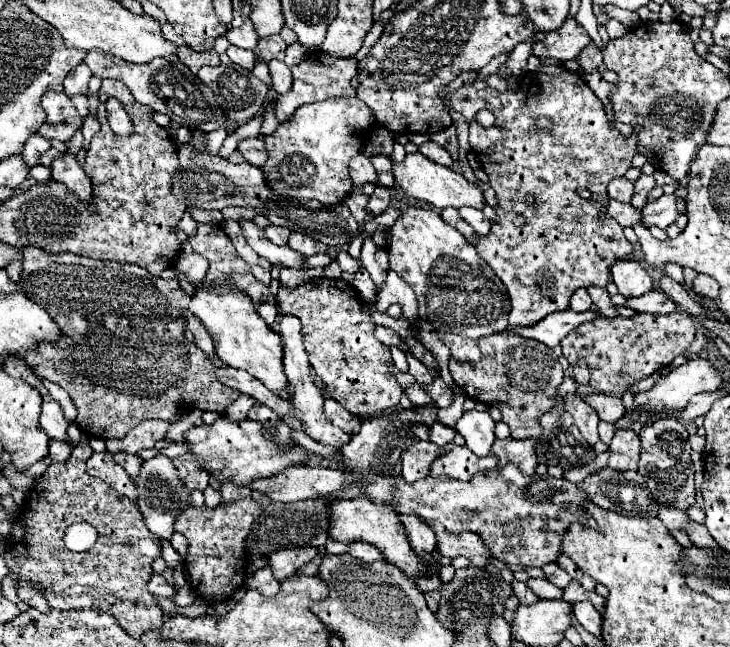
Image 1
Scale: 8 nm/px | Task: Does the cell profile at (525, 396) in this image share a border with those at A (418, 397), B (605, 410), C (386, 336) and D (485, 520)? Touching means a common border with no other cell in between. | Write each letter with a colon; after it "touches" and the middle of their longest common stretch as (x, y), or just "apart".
A: apart
B: apart
C: apart
D: apart

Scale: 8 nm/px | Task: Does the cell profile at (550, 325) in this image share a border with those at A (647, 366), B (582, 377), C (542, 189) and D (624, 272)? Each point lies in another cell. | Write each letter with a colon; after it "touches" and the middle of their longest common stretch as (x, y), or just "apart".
A: touches (578, 325)
B: apart
C: touches (540, 319)
D: apart

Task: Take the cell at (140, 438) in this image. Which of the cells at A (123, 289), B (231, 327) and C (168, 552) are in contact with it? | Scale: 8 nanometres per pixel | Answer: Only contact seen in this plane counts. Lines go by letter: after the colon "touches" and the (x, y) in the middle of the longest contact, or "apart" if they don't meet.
A: touches (126, 433)
B: apart
C: apart

